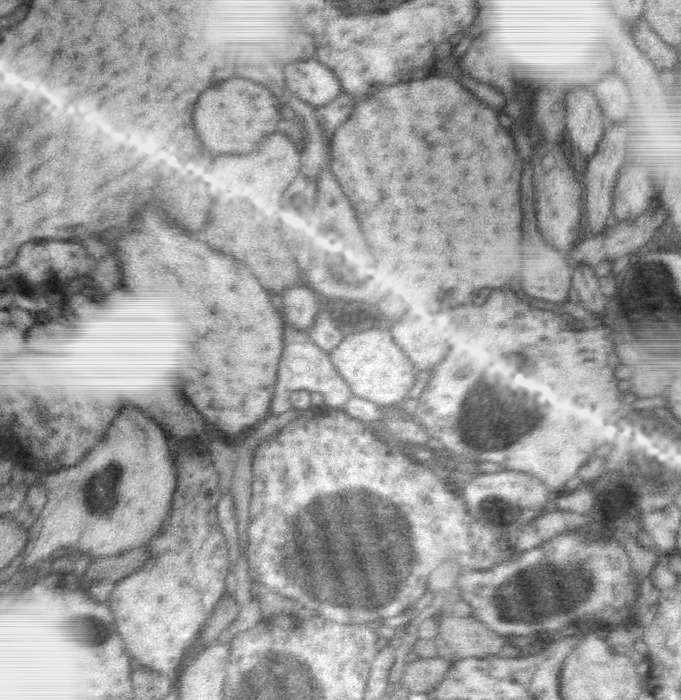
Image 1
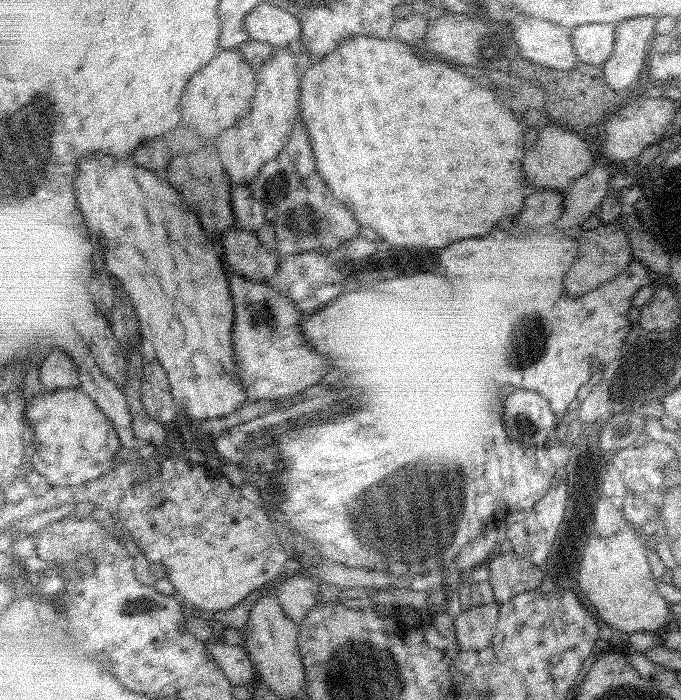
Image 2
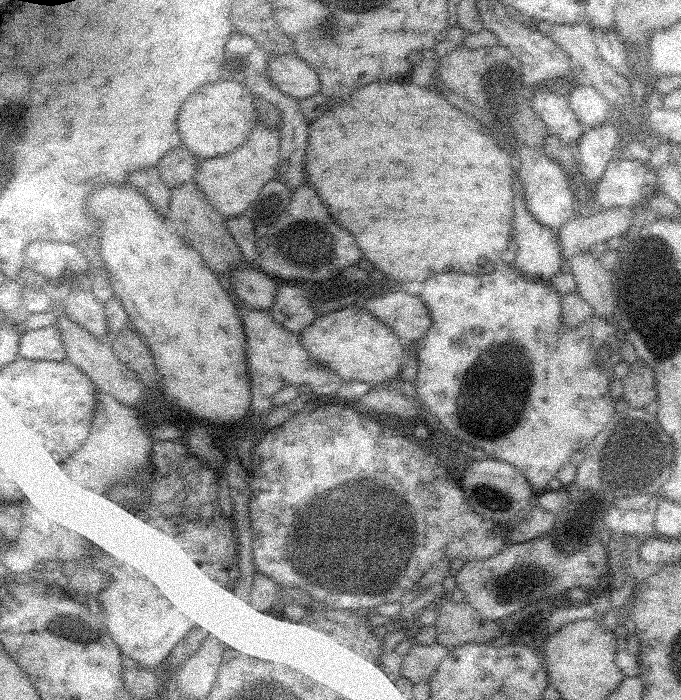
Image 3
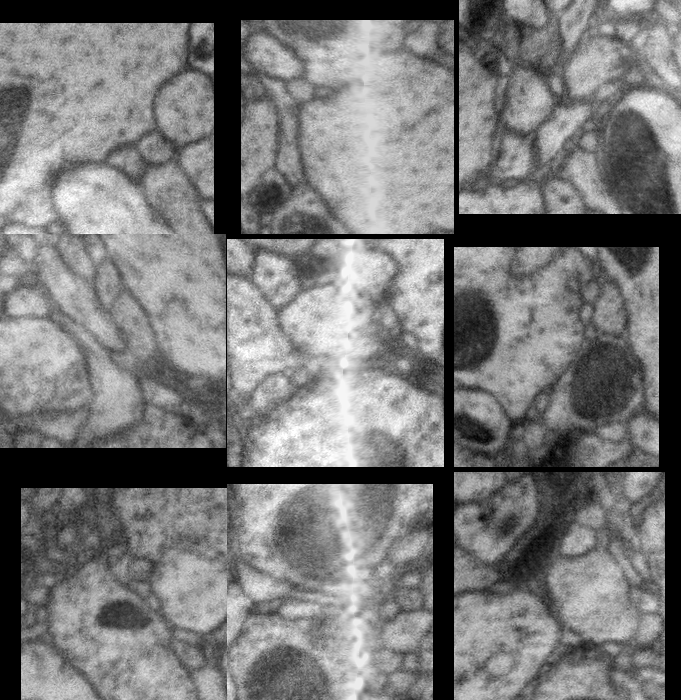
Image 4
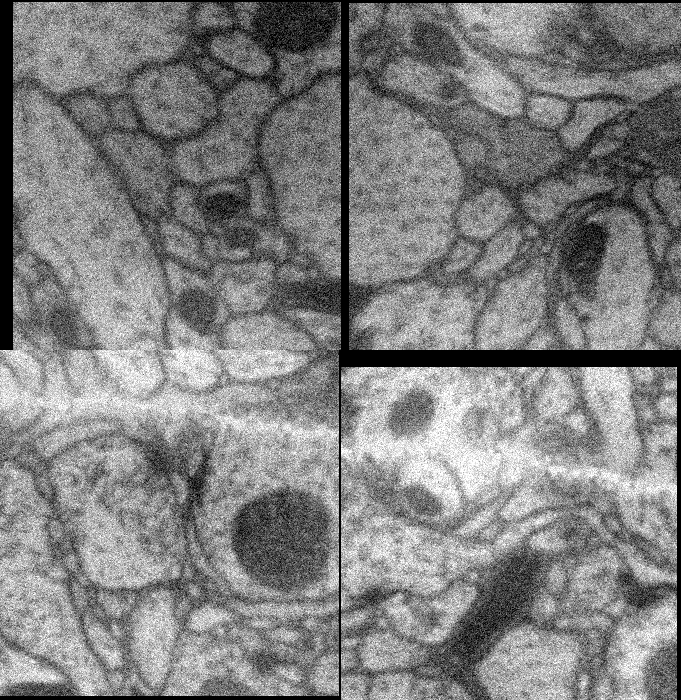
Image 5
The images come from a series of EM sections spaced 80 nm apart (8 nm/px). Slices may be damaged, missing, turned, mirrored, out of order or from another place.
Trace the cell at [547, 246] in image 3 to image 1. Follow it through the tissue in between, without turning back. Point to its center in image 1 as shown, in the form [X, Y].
[544, 275]

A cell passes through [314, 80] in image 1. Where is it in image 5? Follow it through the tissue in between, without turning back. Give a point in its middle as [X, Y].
[232, 48]

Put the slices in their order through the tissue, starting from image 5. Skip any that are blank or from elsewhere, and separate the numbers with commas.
5, 2, 4, 3, 1

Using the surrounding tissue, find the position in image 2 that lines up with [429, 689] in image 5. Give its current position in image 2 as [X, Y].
[543, 611]

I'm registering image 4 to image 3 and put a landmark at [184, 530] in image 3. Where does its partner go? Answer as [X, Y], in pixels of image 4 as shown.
[212, 537]

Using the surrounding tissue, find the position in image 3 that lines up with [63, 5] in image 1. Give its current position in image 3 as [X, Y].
[35, 33]

